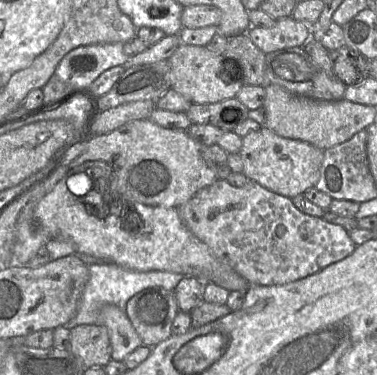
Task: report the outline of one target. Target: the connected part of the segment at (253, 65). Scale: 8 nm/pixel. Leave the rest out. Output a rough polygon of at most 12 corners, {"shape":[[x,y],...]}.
{"shape":[[240,33],[228,38],[226,60],[235,60],[243,85],[265,85],[263,53]]}

